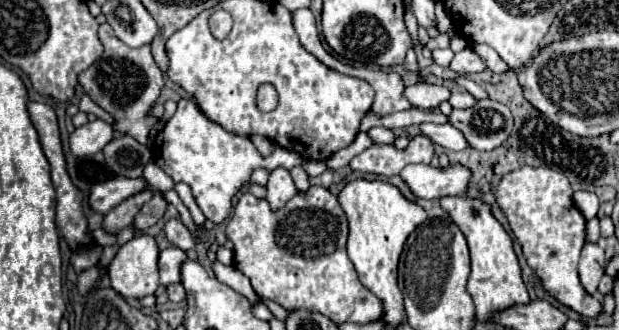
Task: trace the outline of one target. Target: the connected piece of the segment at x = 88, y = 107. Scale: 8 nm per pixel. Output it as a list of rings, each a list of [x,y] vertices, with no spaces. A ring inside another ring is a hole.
[[[81,95],[81,99],[79,99],[79,111],[83,111],[83,113],[93,113],[93,115],[97,115],[99,119],[105,119],[107,123],[111,123],[111,117],[109,117],[101,107],[97,107],[87,95]]]

